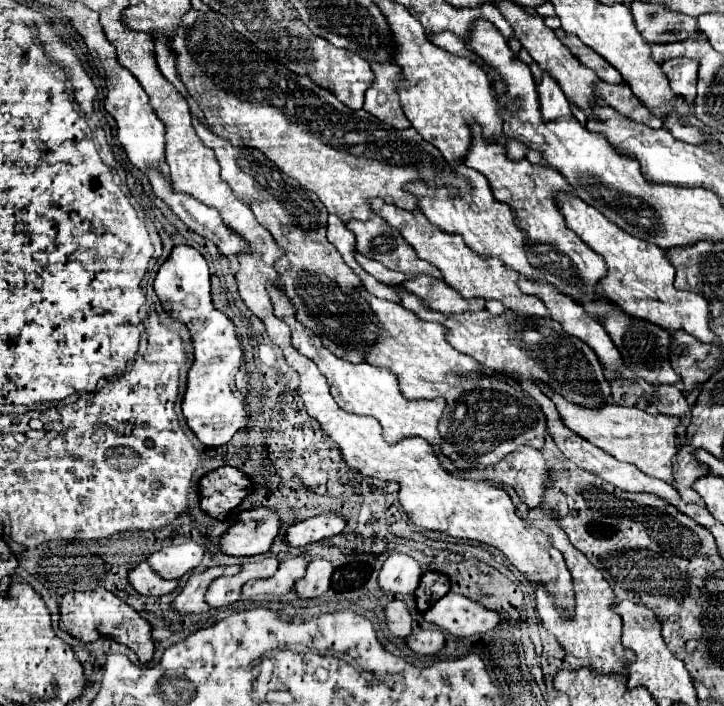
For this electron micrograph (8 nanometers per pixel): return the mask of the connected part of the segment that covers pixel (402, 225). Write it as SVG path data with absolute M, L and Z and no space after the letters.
M374 198L370 200L372 210L382 216L384 220L388 220L394 228L398 228L404 236L404 240L418 252L418 258L434 264L438 270L442 270L444 274L444 282L450 284L454 290L458 290L462 294L462 298L484 298L484 300L500 300L506 308L514 310L514 312L522 312L522 314L530 314L530 316L548 316L548 308L544 306L544 302L538 296L528 296L522 294L520 288L516 286L518 274L510 268L506 268L502 264L502 260L498 260L496 256L480 256L474 250L470 250L462 236L458 234L448 234L442 232L438 226L430 224L430 220L420 212L408 212L396 206L388 206L384 200Z

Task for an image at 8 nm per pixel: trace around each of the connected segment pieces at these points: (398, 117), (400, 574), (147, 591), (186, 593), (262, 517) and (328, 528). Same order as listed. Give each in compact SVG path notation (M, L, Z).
M372 64L372 72L374 84L366 90L364 110L394 128L408 128L410 122L400 108L396 92L400 68L396 64Z
M390 554L378 574L380 590L392 594L414 594L420 584L422 566L408 554Z
M140 562L134 570L128 572L128 580L132 584L132 588L138 592L138 594L144 594L144 596L164 596L164 594L170 594L176 586L178 586L178 580L164 580L164 578L158 578L156 572L152 572L152 568L146 564L146 562Z
M218 566L218 568L208 568L206 572L200 574L190 574L184 590L174 598L172 610L178 614L202 614L208 612L208 604L204 602L204 594L212 580L218 576L234 576L240 572L240 566Z
M270 508L240 512L240 518L220 538L220 550L228 556L256 556L268 552L280 530L278 514Z
M328 512L328 514L320 514L314 518L308 518L300 524L292 524L284 536L284 542L292 548L296 546L306 546L312 542L320 542L324 538L332 538L336 534L340 534L346 526L346 520L336 514L336 512Z

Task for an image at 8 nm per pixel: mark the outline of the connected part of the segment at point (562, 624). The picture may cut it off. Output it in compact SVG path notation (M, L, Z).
M534 508L534 510L528 510L528 516L530 516L528 522L532 522L532 526L540 528L542 532L546 532L550 536L552 546L562 552L566 566L572 574L574 592L576 592L576 616L572 620L562 618L560 612L554 610L554 604L548 600L546 592L538 592L536 594L536 612L538 612L540 622L562 644L562 648L566 652L566 660L572 662L570 664L572 668L588 668L590 672L596 672L596 674L618 672L628 678L628 664L634 660L634 652L622 648L622 642L620 642L622 620L618 614L612 612L612 606L616 604L614 602L616 596L614 596L610 584L604 580L602 572L598 568L594 568L590 564L590 560L586 560L586 556L570 544L566 532L562 532L562 528L558 528L558 520L554 520L552 512L546 512L546 508Z

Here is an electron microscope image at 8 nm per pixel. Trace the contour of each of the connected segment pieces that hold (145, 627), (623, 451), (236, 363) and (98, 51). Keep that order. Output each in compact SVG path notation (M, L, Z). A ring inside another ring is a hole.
M96 588L92 592L68 592L66 596L62 596L60 630L68 632L70 636L74 636L86 644L98 640L100 636L112 638L112 640L128 646L130 650L134 650L142 664L146 664L154 658L154 642L152 642L150 624L144 618L140 618L140 614L132 606L124 604L120 598L116 598L106 588Z
M540 384L540 388L556 404L556 410L560 412L562 422L572 432L576 432L578 436L582 436L590 444L602 448L604 452L612 454L620 462L630 462L648 476L660 478L664 482L672 482L670 464L678 452L676 426L680 422L676 416L648 414L638 408L624 408L624 406L616 406L616 404L604 404L602 408L582 408L574 402L568 402L564 396L554 392L546 384Z
M174 246L168 260L158 270L154 290L166 314L186 324L194 344L194 362L188 372L188 388L182 400L186 424L204 446L222 446L248 424L244 398L250 378L244 370L240 370L244 360L234 324L212 306L210 272L204 256L192 246Z
M80 2L72 3L71 6L76 7L76 17L71 19L74 30L83 38L89 54L92 56L93 64L96 64L100 76L106 80L106 100L104 100L104 108L108 110L108 114L116 120L118 126L118 140L120 144L126 148L130 162L140 168L140 170L148 170L150 166L160 166L164 164L164 124L158 120L158 116L154 114L150 100L144 92L144 88L140 86L140 82L118 62L116 58L116 48L106 40L103 28L99 21L99 14L90 10Z

